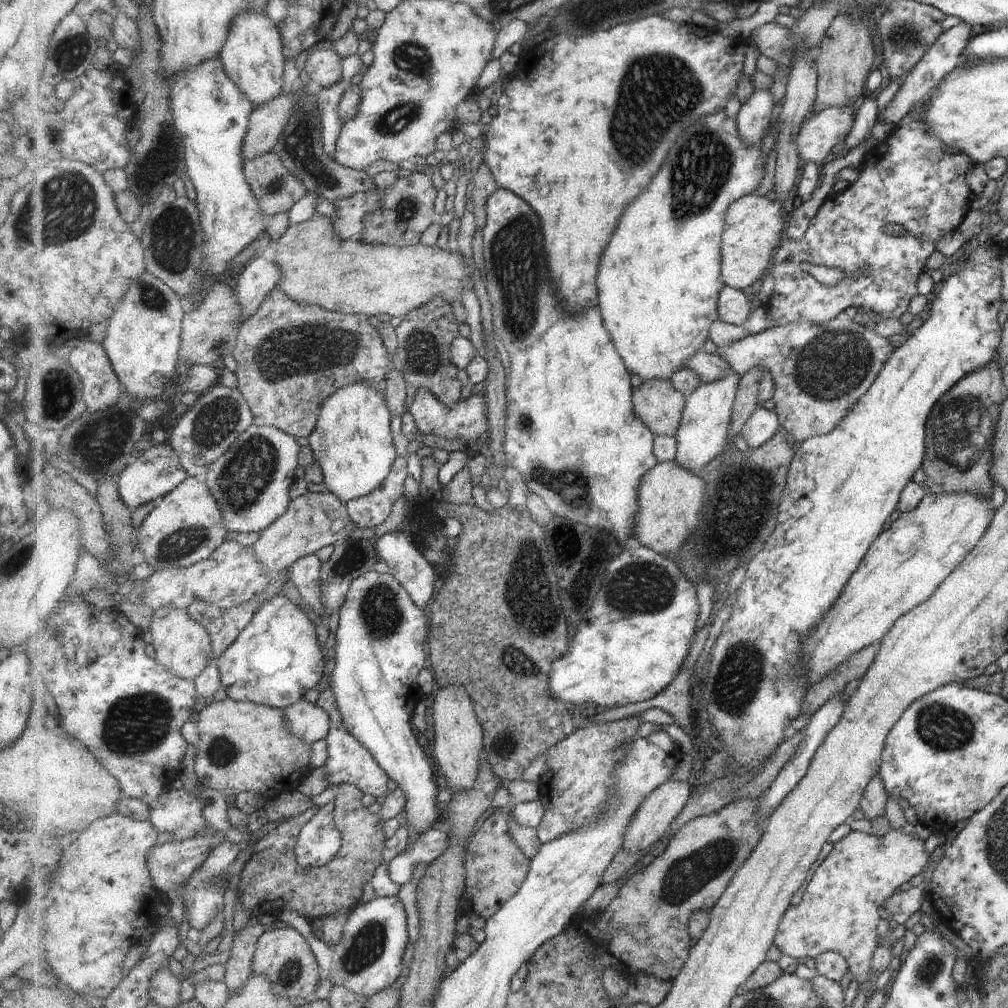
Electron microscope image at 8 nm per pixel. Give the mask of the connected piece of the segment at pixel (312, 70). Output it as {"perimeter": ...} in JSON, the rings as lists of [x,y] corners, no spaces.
{"perimeter":[[[334,49],[315,50],[306,59],[304,71],[320,88],[335,86],[343,78],[343,58]]]}

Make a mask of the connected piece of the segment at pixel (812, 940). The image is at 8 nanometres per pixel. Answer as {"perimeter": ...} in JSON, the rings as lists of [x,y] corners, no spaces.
{"perimeter":[[[890,828],[883,836],[869,836],[867,832],[849,832],[841,840],[833,844],[833,848],[823,863],[821,863],[805,890],[803,900],[799,906],[792,906],[785,914],[776,940],[777,948],[783,955],[798,960],[803,958],[815,959],[825,952],[841,954],[850,966],[853,980],[858,985],[867,984],[871,978],[871,958],[874,956],[873,948],[877,944],[875,924],[879,920],[877,908],[884,904],[883,900],[889,898],[896,888],[911,878],[917,876],[925,867],[929,855],[924,852],[924,842],[919,840],[913,832],[903,833],[899,829]]]}

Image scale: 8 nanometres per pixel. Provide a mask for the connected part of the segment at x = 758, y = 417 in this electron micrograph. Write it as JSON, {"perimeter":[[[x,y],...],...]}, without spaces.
{"perimeter":[[[759,406],[750,421],[745,424],[742,432],[742,445],[748,445],[751,449],[759,449],[763,444],[771,441],[781,428],[779,416],[774,410],[767,410]]]}

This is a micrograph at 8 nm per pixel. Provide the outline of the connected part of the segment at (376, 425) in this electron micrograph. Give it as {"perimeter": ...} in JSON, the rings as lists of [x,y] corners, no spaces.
{"perimeter":[[[367,382],[339,388],[323,404],[318,426],[308,437],[309,447],[325,476],[324,485],[341,502],[346,504],[373,494],[391,474],[398,458],[392,420],[383,392],[367,386]]]}

